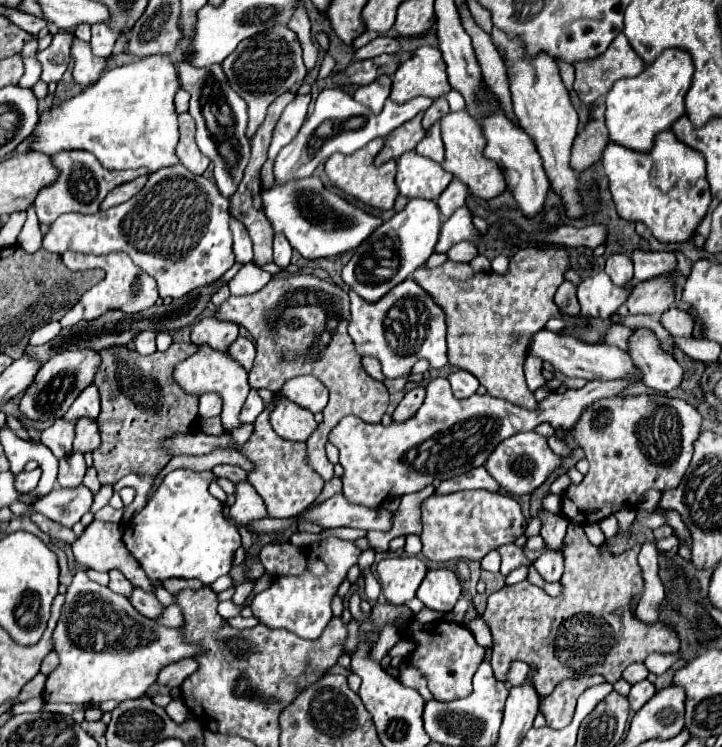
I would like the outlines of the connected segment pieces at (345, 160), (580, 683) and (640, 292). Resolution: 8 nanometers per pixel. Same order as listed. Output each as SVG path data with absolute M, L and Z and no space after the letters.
M374 139L366 147L358 149L352 155L334 153L326 161L326 175L346 195L356 197L356 199L360 199L362 203L366 203L370 207L392 209L394 203L396 203L396 197L398 197L398 187L396 187L396 181L394 181L394 177L396 177L396 161L388 161L388 163L380 165L380 167L374 165L374 157L382 149L382 145L384 145L384 139Z
M602 675L582 677L582 679L564 679L558 687L542 701L540 711L546 717L546 725L552 729L562 729L572 721L576 699L594 685L604 683Z
M652 279L638 283L626 303L620 305L616 315L662 315L672 303L674 295L670 295L670 283L664 283L664 279Z

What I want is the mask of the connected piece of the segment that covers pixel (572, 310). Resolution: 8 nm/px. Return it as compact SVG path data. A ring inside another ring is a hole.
M564 281L558 287L558 291L554 295L554 303L556 303L556 307L560 309L562 315L574 317L580 311L580 305L578 305L578 299L576 299L576 287L572 283L568 283L568 281Z

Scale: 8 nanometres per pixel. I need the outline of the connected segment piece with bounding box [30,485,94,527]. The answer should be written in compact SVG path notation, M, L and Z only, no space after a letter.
M84 485L78 487L78 491L66 491L62 487L56 487L48 495L32 503L30 513L42 513L52 521L58 521L66 527L74 527L80 517L90 509L92 497L94 495Z

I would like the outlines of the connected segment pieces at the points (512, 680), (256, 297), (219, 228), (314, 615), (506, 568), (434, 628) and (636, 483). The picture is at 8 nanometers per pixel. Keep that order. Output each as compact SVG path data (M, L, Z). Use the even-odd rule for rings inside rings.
M514 663L508 673L508 683L512 686L522 685L526 681L526 671L528 671L526 663Z
M296 273L274 277L258 293L242 297L230 295L214 313L214 317L220 321L230 321L248 329L248 333L256 339L256 359L254 367L248 373L248 385L252 389L270 389L272 393L276 393L282 383L286 383L286 379L298 375L318 377L326 385L330 399L322 411L324 421L306 441L310 465L324 481L330 481L334 477L334 465L328 461L324 447L328 443L328 433L338 425L338 421L346 415L354 415L366 423L378 423L388 407L386 387L364 371L360 355L356 353L354 343L348 335L348 311L350 301L344 289L340 289L332 281ZM302 291L306 299L300 305L282 305L286 301L286 295Z
M184 165L164 167L162 171L156 171L150 175L146 187L138 195L134 195L134 199L122 205L116 205L108 211L98 211L94 215L78 215L78 213L60 215L50 225L48 233L44 235L42 247L52 253L74 249L74 251L92 253L92 255L106 255L110 251L126 251L138 267L142 267L156 279L158 293L162 299L166 297L176 299L196 287L214 283L234 265L234 253L230 251L232 233L228 229L228 223L230 223L228 205L230 203L220 195L218 187L206 177L192 175Z
M324 537L302 547L306 557L306 569L300 575L278 575L270 587L258 593L250 605L258 623L270 629L288 629L302 639L318 639L332 619L332 599L348 575L348 569L358 563L360 549L352 541L338 537Z
M514 543L502 545L502 547L498 549L498 553L502 555L502 567L500 567L500 573L502 573L502 575L508 575L510 571L514 571L514 569L520 567L520 565L530 565L530 561L524 557L522 549L516 547Z
M376 603L372 609L372 619L374 623L378 623L378 627L382 629L386 623L396 625L396 615L408 615L408 627L404 637L416 643L416 649L408 655L406 663L414 665L422 671L422 675L426 675L428 679L428 689L434 695L434 699L458 699L458 697L466 697L470 695L470 687L472 687L472 675L478 669L478 665L484 659L484 649L476 643L474 635L458 623L450 623L450 621L434 621L434 623L418 623L412 615L410 609L406 609L406 605L402 607L394 607L390 603L380 605Z
M664 395L658 397L614 397L614 399L600 399L586 409L586 415L574 427L576 441L586 453L590 463L590 471L580 485L570 485L562 497L562 513L570 521L588 525L600 523L608 515L614 515L618 509L636 509L638 499L648 489L668 491L678 487L682 481L690 459L692 459L692 445L700 435L702 417L696 407L688 405L682 399L670 399Z

